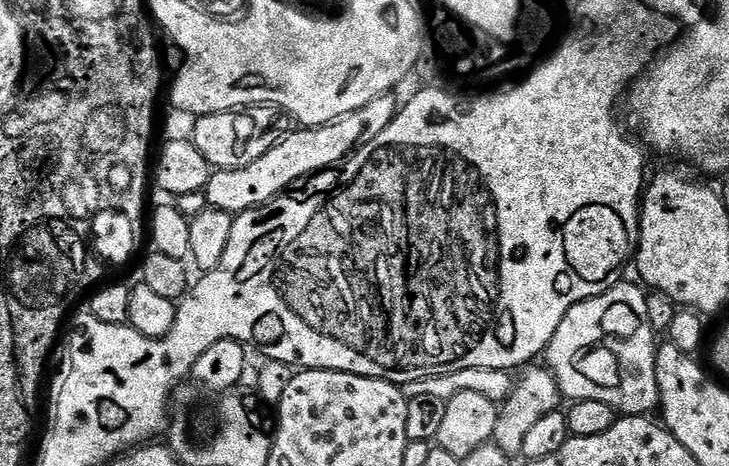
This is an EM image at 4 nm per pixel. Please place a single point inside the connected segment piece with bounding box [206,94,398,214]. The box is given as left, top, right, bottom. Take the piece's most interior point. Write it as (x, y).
(298, 155)

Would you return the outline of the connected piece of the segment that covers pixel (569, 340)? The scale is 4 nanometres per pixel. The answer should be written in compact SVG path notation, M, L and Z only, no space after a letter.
M627 282L618 283L610 290L598 294L586 302L578 302L578 306L571 308L566 314L566 318L562 318L562 326L558 326L554 338L548 343L546 349L546 357L548 356L546 367L548 371L552 373L552 377L558 382L561 397L563 397L565 401L575 402L577 400L589 400L590 402L606 402L606 406L613 408L620 416L648 416L659 409L660 391L658 390L658 382L656 381L656 354L658 351L658 343L656 344L657 337L654 335L651 324L647 320L647 295L645 289L643 287L640 288L635 288L634 285L627 284Z

